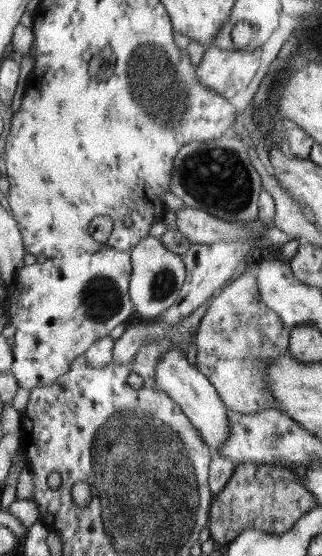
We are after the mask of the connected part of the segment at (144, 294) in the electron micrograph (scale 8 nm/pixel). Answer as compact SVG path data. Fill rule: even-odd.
M145 237L130 251L133 275L130 277L130 297L134 299L135 312L142 317L155 317L174 305L185 282L186 269L182 256L169 251L158 238Z

